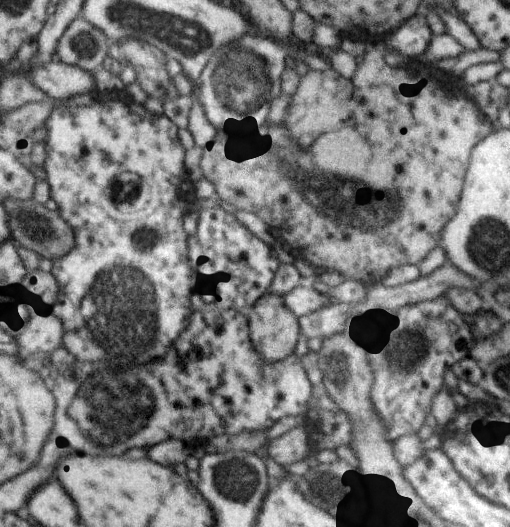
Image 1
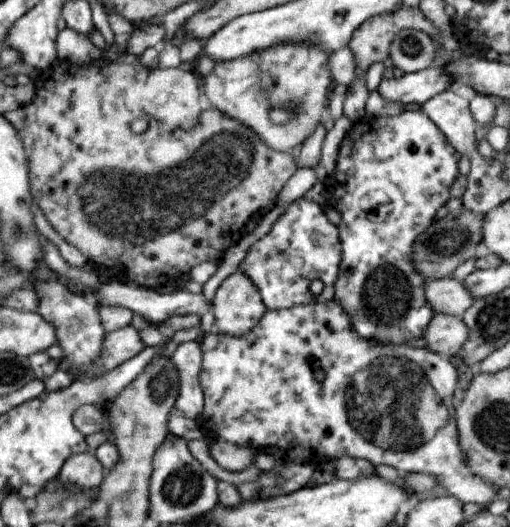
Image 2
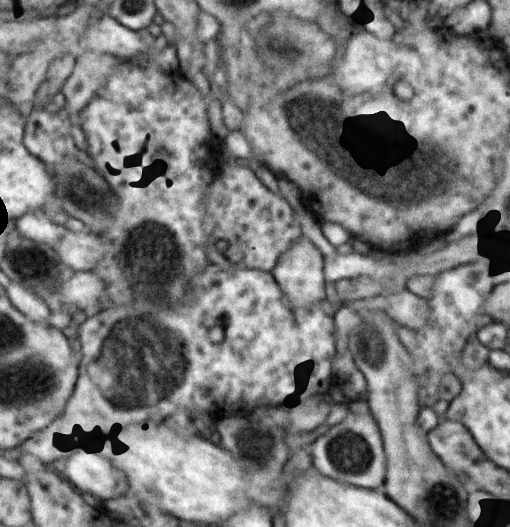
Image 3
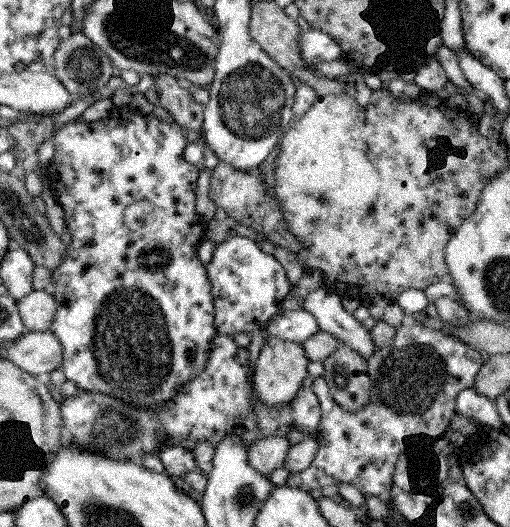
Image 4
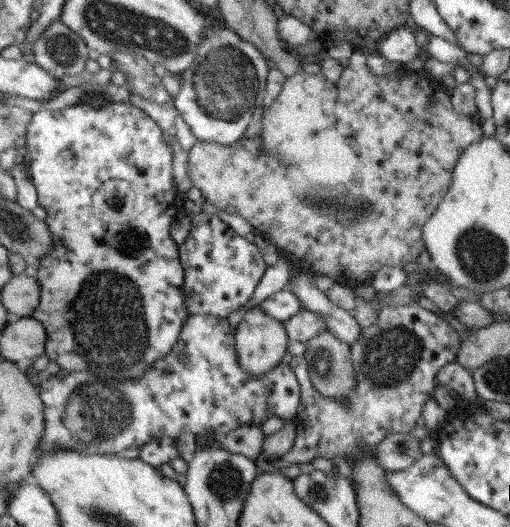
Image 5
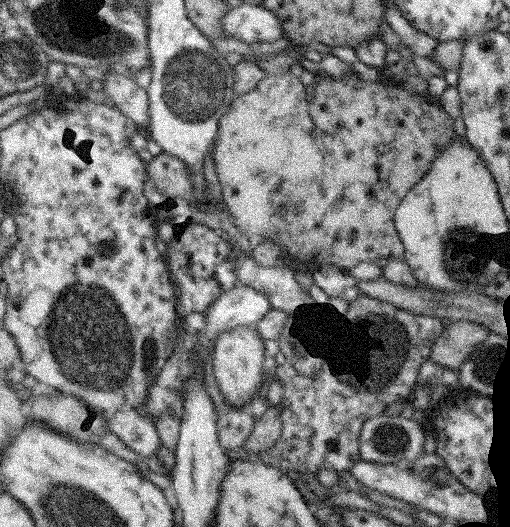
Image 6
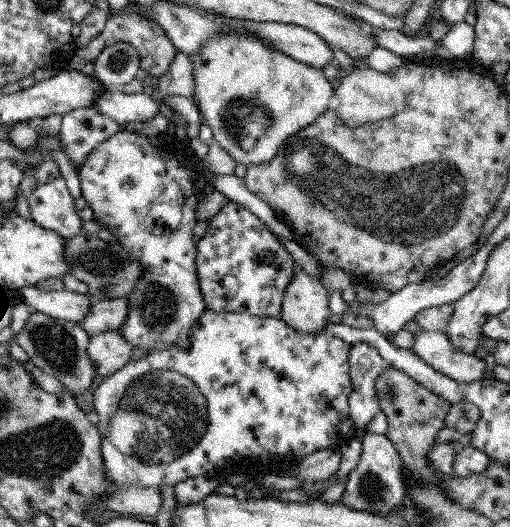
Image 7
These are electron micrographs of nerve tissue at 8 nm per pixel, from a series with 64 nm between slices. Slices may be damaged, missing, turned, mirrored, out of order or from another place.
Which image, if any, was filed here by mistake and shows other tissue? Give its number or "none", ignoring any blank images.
none

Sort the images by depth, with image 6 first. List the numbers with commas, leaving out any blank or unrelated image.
6, 4, 5, 1, 3, 2, 7

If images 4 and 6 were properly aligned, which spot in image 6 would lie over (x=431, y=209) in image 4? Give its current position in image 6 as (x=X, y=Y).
(x=379, y=180)

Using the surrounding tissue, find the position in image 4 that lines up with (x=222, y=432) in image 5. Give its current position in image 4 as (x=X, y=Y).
(x=242, y=451)

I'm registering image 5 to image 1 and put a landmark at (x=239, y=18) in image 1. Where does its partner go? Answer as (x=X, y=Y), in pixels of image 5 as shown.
(x=225, y=22)

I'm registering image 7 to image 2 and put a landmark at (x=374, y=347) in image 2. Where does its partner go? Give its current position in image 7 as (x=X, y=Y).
(x=173, y=361)

